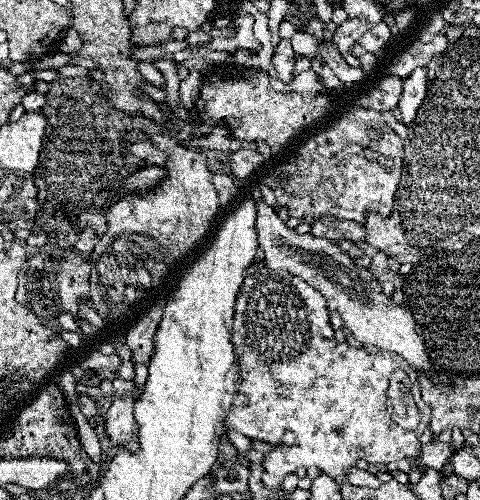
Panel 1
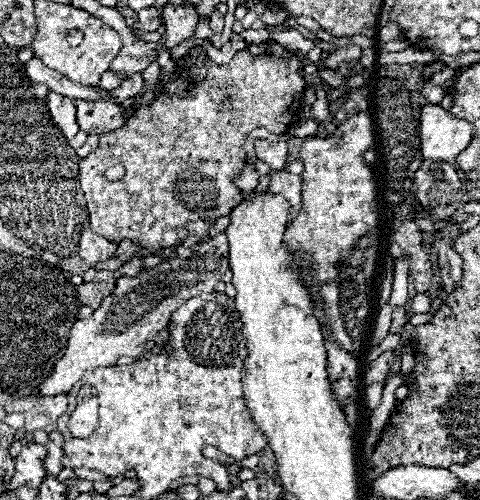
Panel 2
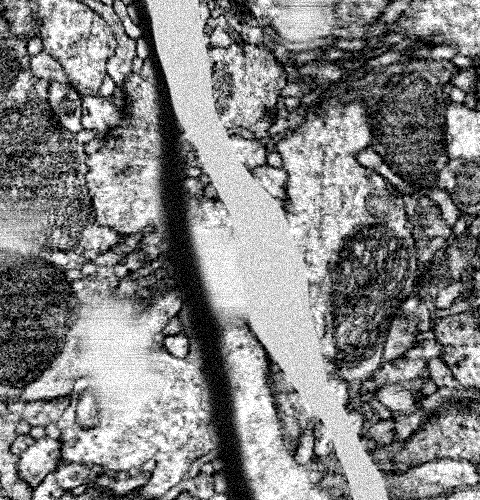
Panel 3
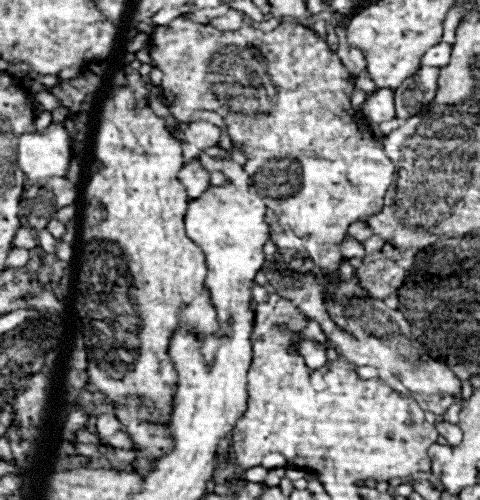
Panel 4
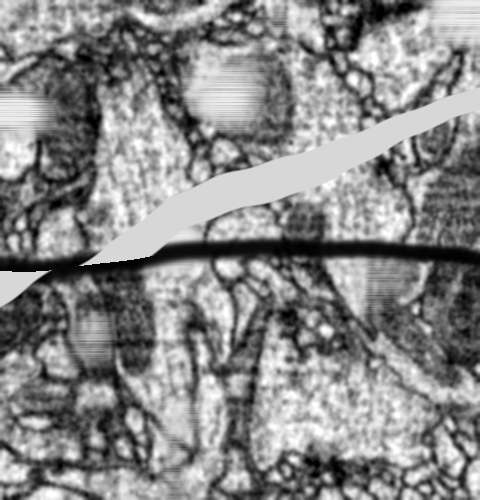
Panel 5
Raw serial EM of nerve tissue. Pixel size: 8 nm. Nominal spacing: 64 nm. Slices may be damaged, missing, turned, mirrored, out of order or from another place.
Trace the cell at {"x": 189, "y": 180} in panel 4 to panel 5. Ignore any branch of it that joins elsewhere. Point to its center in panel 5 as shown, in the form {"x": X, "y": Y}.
{"x": 200, "y": 171}

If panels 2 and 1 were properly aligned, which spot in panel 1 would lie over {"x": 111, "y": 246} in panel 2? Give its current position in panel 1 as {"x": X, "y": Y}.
{"x": 374, "y": 229}

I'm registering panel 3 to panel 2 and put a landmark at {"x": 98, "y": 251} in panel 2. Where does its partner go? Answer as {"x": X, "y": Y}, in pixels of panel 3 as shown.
{"x": 105, "y": 248}

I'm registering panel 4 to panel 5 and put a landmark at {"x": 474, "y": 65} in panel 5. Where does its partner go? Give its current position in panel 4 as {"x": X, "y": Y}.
{"x": 466, "y": 45}

